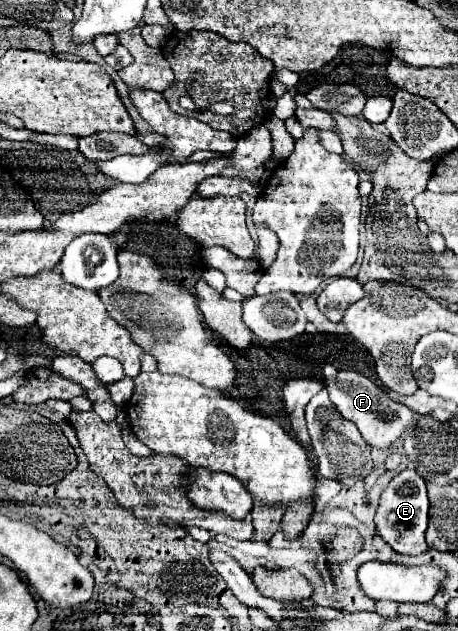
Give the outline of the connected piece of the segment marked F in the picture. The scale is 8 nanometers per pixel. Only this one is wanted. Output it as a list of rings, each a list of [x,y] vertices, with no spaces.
[[[337,369],[335,377],[325,379],[325,389],[329,393],[331,403],[335,405],[335,409],[339,411],[339,415],[351,423],[357,425],[357,429],[361,431],[363,439],[381,451],[387,451],[393,441],[411,425],[415,425],[415,421],[421,417],[419,413],[413,413],[409,407],[405,407],[403,403],[397,403],[393,399],[389,399],[387,391],[383,391],[381,387],[377,387],[371,379],[367,379],[363,373],[353,371],[353,369]]]

